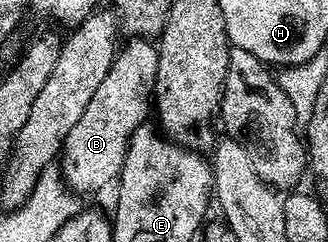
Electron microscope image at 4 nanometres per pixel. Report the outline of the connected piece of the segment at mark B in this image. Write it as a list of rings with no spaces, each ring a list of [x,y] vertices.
[[[133,38],[128,43],[118,51],[107,78],[99,82],[99,90],[95,90],[91,102],[87,102],[87,110],[83,110],[61,148],[61,178],[66,188],[74,193],[97,192],[104,184],[112,185],[121,174],[131,134],[150,119],[157,73],[157,44],[145,38]]]

